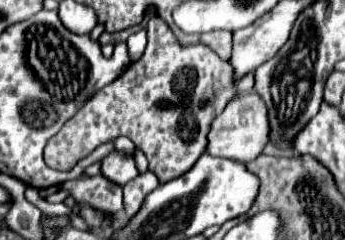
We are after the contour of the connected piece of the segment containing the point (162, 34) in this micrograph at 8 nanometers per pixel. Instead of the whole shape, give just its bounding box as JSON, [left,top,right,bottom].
[45,17,235,183]

